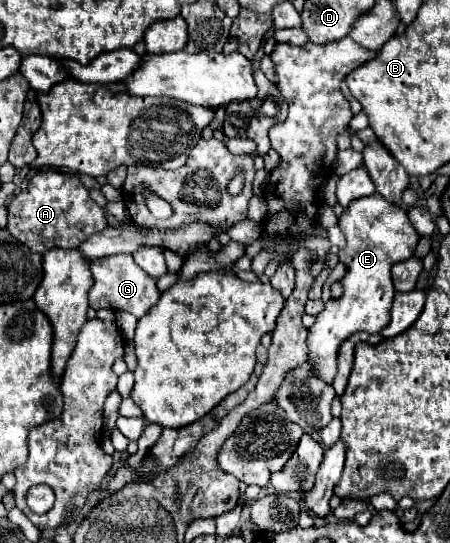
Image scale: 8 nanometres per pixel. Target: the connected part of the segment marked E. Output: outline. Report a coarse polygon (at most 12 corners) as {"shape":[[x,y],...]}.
{"shape":[[378,194],[354,200],[340,300],[308,334],[308,362],[334,382],[354,332],[380,334],[396,292],[390,268],[420,238],[406,210]]}

